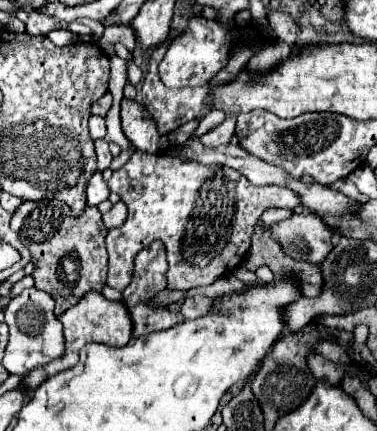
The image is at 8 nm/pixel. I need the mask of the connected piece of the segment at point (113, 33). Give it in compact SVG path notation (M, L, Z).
M118 24L118 26L110 26L108 30L106 30L106 34L108 34L108 44L114 44L114 42L122 42L130 52L134 52L134 48L136 48L136 38L134 38L134 30L130 28L130 26L126 26L126 24Z

